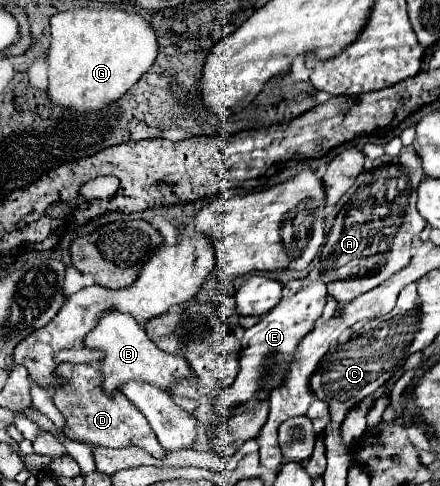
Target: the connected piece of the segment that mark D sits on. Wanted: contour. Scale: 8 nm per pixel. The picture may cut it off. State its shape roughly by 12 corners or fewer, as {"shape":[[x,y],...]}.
{"shape":[[62,364],[54,404],[64,434],[164,458],[146,416],[106,396],[90,364]]}

